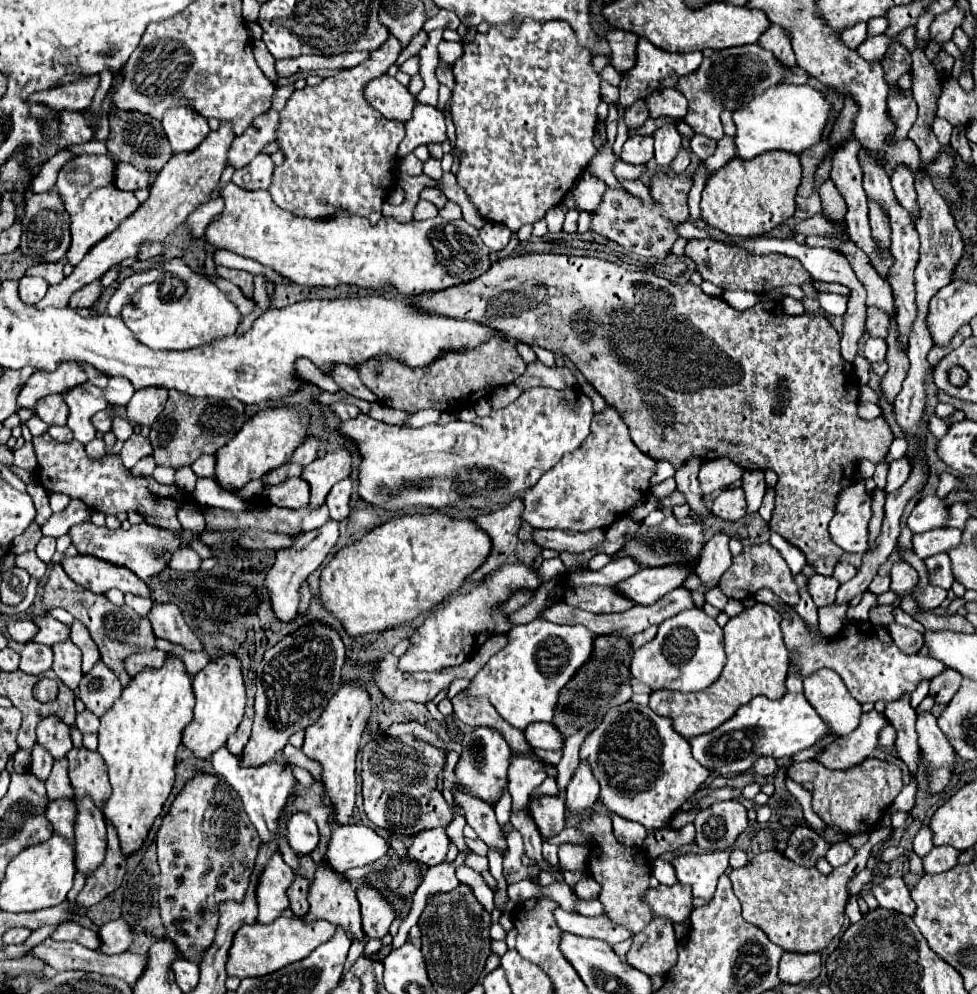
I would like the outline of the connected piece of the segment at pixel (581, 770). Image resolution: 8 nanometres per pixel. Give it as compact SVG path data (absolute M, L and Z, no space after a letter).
M580 762L574 778L566 788L566 808L572 814L584 814L598 800L598 792L600 792L598 780L594 778L588 764Z

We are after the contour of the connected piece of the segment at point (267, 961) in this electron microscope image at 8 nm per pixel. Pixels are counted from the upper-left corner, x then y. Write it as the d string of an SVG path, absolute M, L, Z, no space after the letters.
M280 916L280 920L274 920L270 926L262 926L262 924L244 926L234 936L226 972L228 976L238 976L238 978L266 976L288 964L304 960L312 950L328 942L334 936L334 932L336 932L336 926L326 920L306 922L302 918L284 918L284 916Z

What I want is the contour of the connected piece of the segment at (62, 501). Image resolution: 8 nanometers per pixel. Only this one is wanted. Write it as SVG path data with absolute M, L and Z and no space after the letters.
M54 492L48 494L48 500L50 500L52 512L62 512L62 510L68 506L68 502L70 502L68 496L64 496L64 494L54 494Z

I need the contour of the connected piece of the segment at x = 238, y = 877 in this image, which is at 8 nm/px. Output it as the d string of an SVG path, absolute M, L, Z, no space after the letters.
M196 772L182 792L174 798L168 814L162 820L158 830L158 864L160 864L160 914L166 928L166 936L176 940L180 948L184 948L184 958L192 962L200 962L202 950L208 948L208 942L214 940L214 932L218 926L218 904L224 900L242 900L248 888L248 876L252 874L260 836L252 824L248 824L248 816L240 804L240 796L236 790L214 774Z

